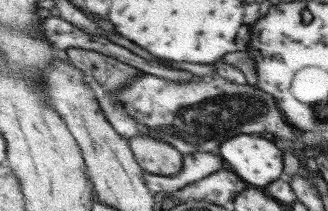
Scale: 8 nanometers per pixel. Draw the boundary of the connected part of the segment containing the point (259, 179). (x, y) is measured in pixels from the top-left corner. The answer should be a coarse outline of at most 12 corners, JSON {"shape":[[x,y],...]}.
{"shape":[[257,134],[226,139],[220,154],[248,186],[283,172],[281,150]]}

